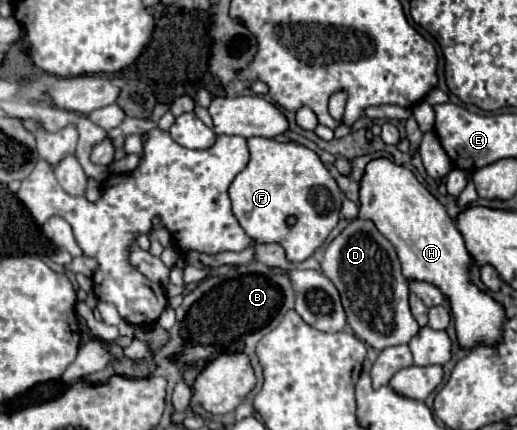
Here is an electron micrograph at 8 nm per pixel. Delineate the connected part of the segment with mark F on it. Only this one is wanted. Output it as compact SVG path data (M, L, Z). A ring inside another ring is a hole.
M248 138L248 148L250 162L230 184L232 212L252 240L276 242L284 248L286 260L304 262L336 228L344 196L310 148L272 138ZM288 216L294 216L296 224L288 224Z

